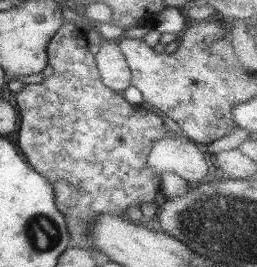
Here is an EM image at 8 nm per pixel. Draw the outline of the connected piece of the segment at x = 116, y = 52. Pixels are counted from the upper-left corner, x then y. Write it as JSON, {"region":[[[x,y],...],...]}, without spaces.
{"region":[[[102,41],[100,43],[100,48],[96,50],[93,55],[99,77],[101,78],[102,83],[104,83],[104,86],[122,92],[124,88],[130,85],[130,69],[128,68],[128,63],[120,52],[118,45],[109,41]]]}

